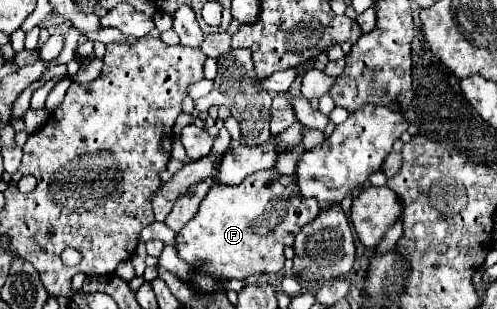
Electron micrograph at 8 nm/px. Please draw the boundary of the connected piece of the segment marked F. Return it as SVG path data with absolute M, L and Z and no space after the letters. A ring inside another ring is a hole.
M274 169L248 175L244 183L224 187L214 183L200 203L196 217L176 235L178 255L190 265L204 259L214 279L248 279L262 273L280 273L284 247L294 245L296 233L318 215L316 199L306 199L296 187L296 175L280 175Z

